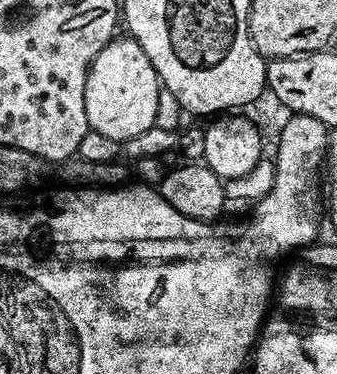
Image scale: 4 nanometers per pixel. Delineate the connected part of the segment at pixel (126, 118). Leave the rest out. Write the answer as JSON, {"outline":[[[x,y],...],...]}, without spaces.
{"outline":[[[113,37],[94,57],[86,77],[86,117],[91,130],[123,141],[156,126],[158,97],[162,84],[150,57],[131,37]]]}

